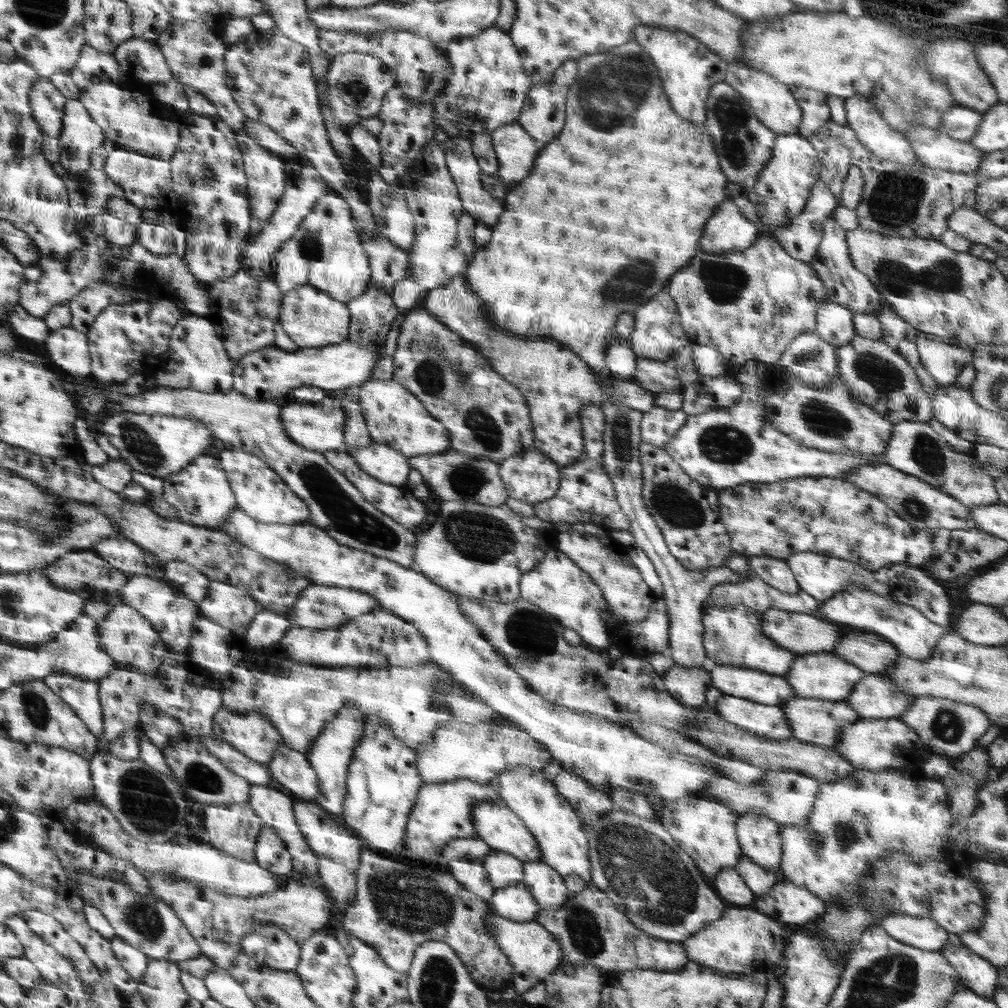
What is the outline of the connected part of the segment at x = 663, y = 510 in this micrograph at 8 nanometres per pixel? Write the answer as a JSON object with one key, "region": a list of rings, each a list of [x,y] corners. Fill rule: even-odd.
{"region":[[[641,441],[639,454],[643,467],[643,501],[663,531],[671,553],[693,571],[724,567],[725,558],[736,552],[720,516],[716,489],[692,479],[664,448]]]}

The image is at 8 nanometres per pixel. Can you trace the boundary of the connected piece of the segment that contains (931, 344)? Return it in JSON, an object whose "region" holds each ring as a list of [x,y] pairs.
{"region":[[[917,331],[916,344],[921,363],[940,385],[954,384],[966,364],[973,362],[972,350],[946,344],[924,332]]]}

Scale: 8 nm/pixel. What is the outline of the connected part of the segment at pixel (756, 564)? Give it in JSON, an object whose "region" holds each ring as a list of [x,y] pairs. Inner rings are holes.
{"region":[[[764,555],[749,557],[749,568],[755,572],[754,576],[780,592],[786,594],[800,592],[799,584],[783,559]]]}

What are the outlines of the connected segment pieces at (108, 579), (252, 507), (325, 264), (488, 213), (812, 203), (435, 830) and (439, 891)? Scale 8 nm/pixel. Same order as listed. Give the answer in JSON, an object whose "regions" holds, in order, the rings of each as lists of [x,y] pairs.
{"regions":[[[[74,549],[63,554],[62,557],[51,565],[44,567],[41,571],[47,574],[51,583],[57,588],[82,595],[86,599],[91,598],[92,590],[94,590],[94,596],[96,598],[100,598],[102,592],[110,594],[110,592],[116,592],[116,590],[120,591],[126,584],[128,578],[128,574],[113,567],[107,559],[102,558],[95,551],[81,549]]],[[[222,446],[222,450],[220,450],[222,454],[217,454],[217,456],[220,456],[218,458],[219,463],[222,464],[221,467],[227,475],[227,481],[230,483],[231,489],[235,494],[237,506],[242,512],[251,515],[258,522],[278,524],[310,523],[310,507],[307,506],[307,503],[295,491],[287,486],[287,483],[280,478],[279,474],[276,474],[275,470],[272,470],[260,458],[248,453],[246,450],[240,450],[239,448],[238,450],[232,450],[231,447],[228,448],[230,450],[224,450],[224,446]]],[[[326,191],[311,214],[299,225],[296,234],[282,244],[282,248],[274,257],[274,278],[277,279],[282,294],[297,286],[308,285],[318,287],[340,302],[350,302],[366,292],[371,285],[370,259],[364,251],[363,240],[360,239],[358,222],[352,220],[354,216],[350,216],[351,208],[342,195],[336,191]]],[[[449,137],[443,143],[448,171],[455,180],[463,210],[477,222],[493,226],[502,214],[504,203],[482,188],[482,174],[471,149],[471,139]]],[[[818,181],[812,186],[804,212],[798,214],[783,229],[770,235],[776,238],[792,258],[809,263],[817,255],[823,238],[824,222],[833,216],[837,207],[838,201],[834,194],[830,193],[824,182]]],[[[470,778],[424,785],[418,798],[416,810],[411,810],[412,818],[408,817],[408,842],[404,842],[403,846],[412,854],[427,859],[429,862],[440,862],[441,852],[452,838],[478,837],[474,818],[471,815],[474,805],[482,804],[482,802],[504,804],[500,795],[496,795],[492,785],[488,785],[487,782],[476,782]]],[[[366,848],[360,856],[360,866],[354,870],[358,876],[356,896],[351,906],[344,909],[340,920],[346,935],[375,947],[383,961],[401,973],[410,972],[415,950],[420,945],[426,942],[448,943],[482,990],[500,991],[504,986],[512,985],[514,966],[500,950],[487,924],[487,916],[494,914],[489,901],[468,890],[450,873],[410,868]]]]}

